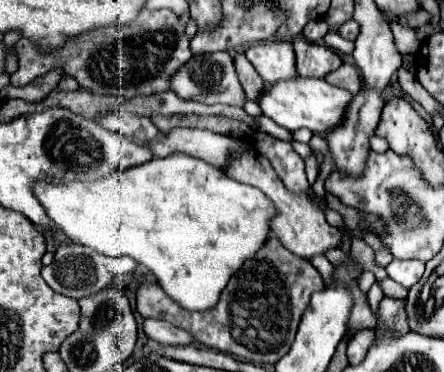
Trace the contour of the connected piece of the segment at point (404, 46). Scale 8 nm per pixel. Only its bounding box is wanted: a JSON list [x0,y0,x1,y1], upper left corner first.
[386,16,418,54]

